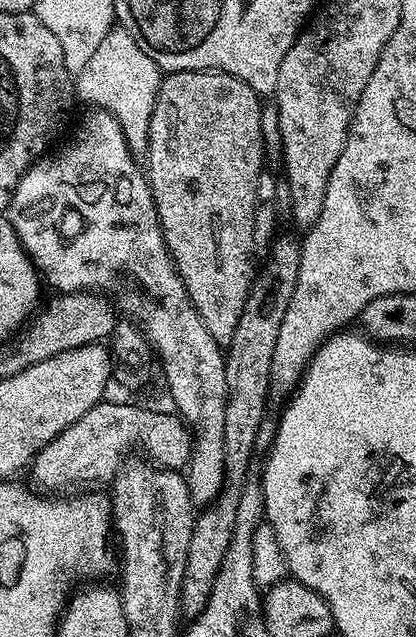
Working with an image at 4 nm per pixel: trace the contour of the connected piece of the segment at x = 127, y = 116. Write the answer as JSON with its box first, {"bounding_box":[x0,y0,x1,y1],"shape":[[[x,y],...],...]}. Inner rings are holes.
{"bounding_box":[77,29,161,157],"shape":[[[112,29],[97,45],[93,57],[85,69],[77,73],[77,95],[80,100],[91,103],[92,108],[107,111],[121,125],[121,133],[129,145],[132,156],[139,157],[146,152],[149,139],[149,117],[153,113],[155,98],[159,92],[161,69],[122,29]]]}

